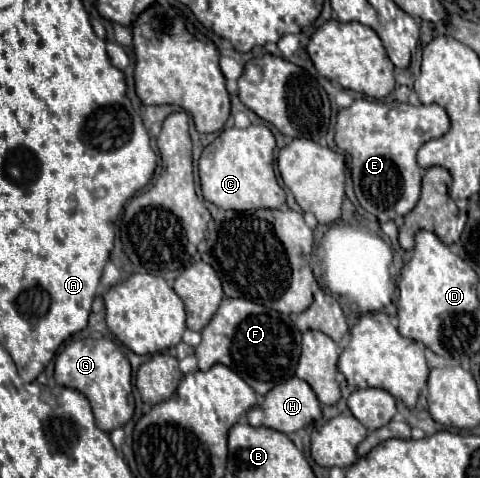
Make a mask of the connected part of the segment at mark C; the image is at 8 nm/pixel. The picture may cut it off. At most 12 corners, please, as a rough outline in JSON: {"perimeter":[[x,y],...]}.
{"perimeter":[[265,124],[225,128],[201,154],[203,198],[223,210],[285,204]]}

